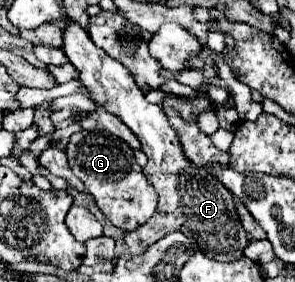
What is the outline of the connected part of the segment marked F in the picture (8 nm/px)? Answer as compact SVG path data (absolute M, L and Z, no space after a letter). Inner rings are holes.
M70 19L66 21L64 29L64 53L78 71L78 79L86 87L88 97L96 105L102 105L108 113L118 115L118 119L140 139L142 151L148 157L142 173L158 193L158 209L144 225L126 233L124 241L130 253L142 255L164 235L182 231L210 259L222 263L240 259L250 241L238 219L234 197L230 197L230 191L222 189L222 185L218 185L218 181L214 181L214 177L204 167L196 167L190 159L186 159L186 155L182 153L180 137L168 123L164 109L160 105L148 103L144 91L136 85L130 71L118 65L118 61L114 61L106 53L102 53L102 49L98 49L90 41L86 29L80 29ZM172 187L176 187L176 193L172 193Z

